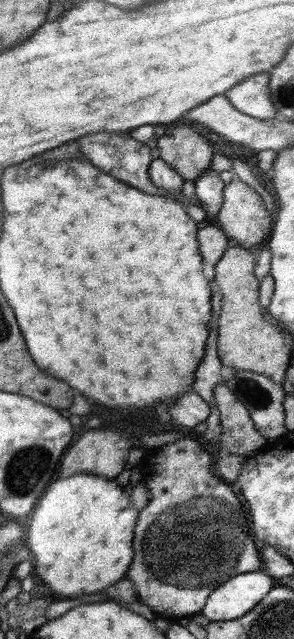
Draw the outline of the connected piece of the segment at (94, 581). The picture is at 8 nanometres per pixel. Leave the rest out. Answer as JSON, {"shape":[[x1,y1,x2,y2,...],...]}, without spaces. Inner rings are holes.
{"shape":[[73,474,50,484,27,519,25,538,26,547,34,558,33,569,46,582,50,592,66,598,82,598,86,594,100,592,124,578,134,556,132,532,139,516,138,511,130,508,130,502,130,493,114,478]]}

